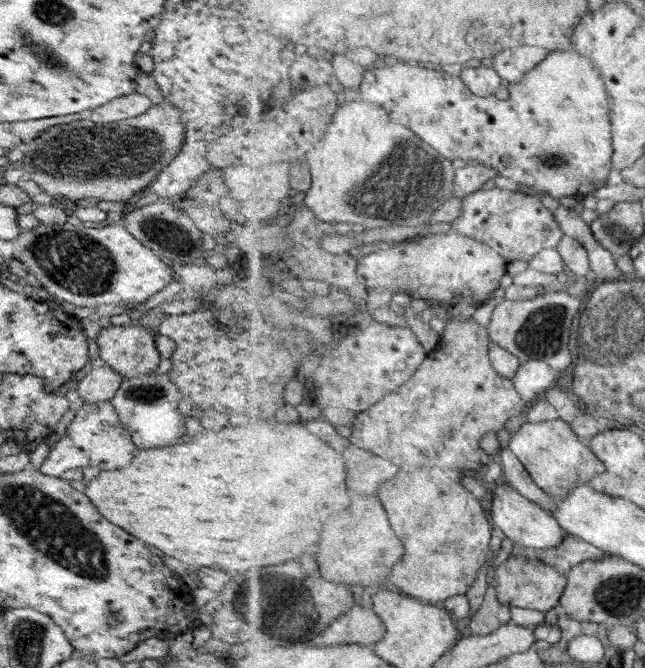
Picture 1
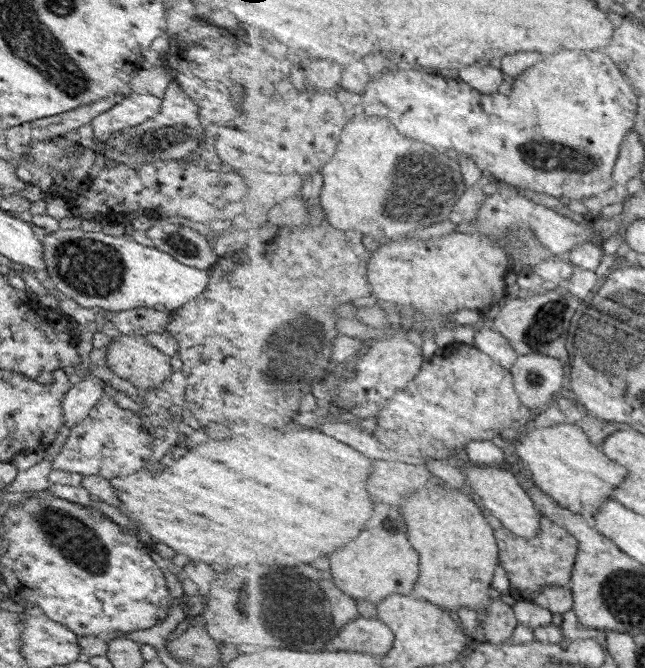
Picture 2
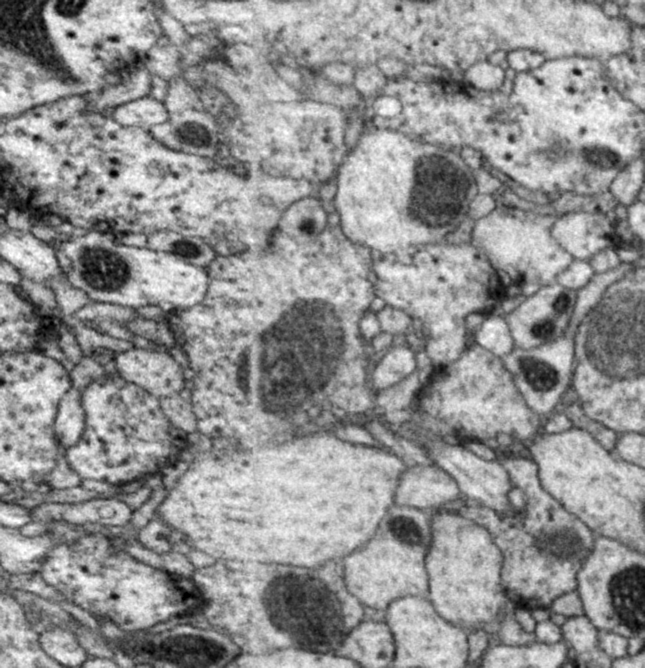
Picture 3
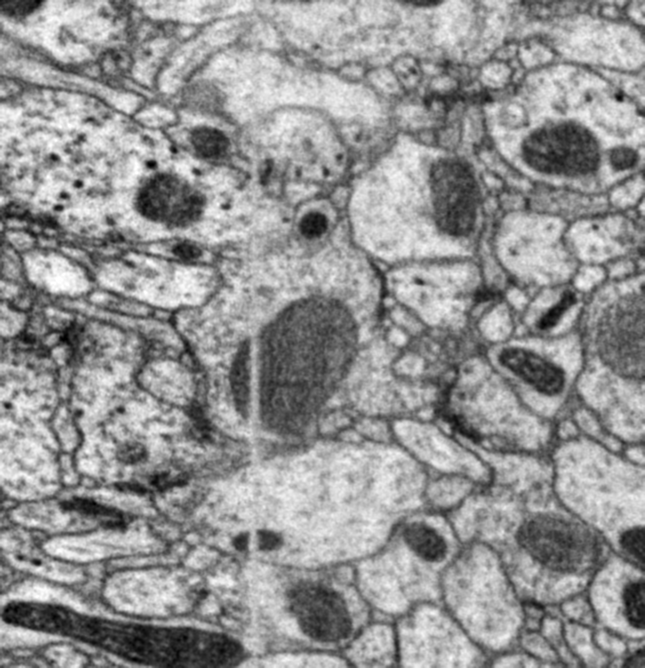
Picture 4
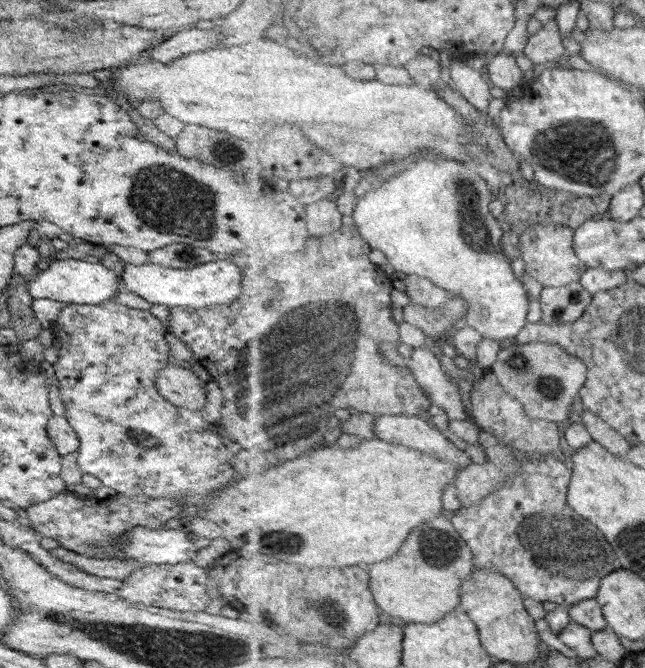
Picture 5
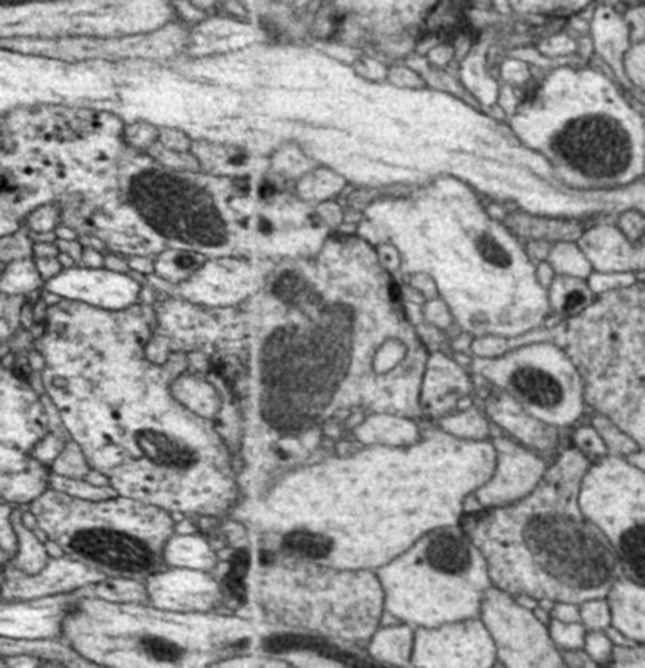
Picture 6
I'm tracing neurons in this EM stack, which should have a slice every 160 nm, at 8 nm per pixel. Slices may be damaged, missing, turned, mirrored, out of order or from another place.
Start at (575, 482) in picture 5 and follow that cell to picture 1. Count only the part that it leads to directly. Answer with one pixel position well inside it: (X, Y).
(559, 463)

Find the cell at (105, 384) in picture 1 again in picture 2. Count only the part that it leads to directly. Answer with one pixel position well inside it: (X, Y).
(79, 398)

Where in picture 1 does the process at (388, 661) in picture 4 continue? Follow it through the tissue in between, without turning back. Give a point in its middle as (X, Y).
(362, 626)

